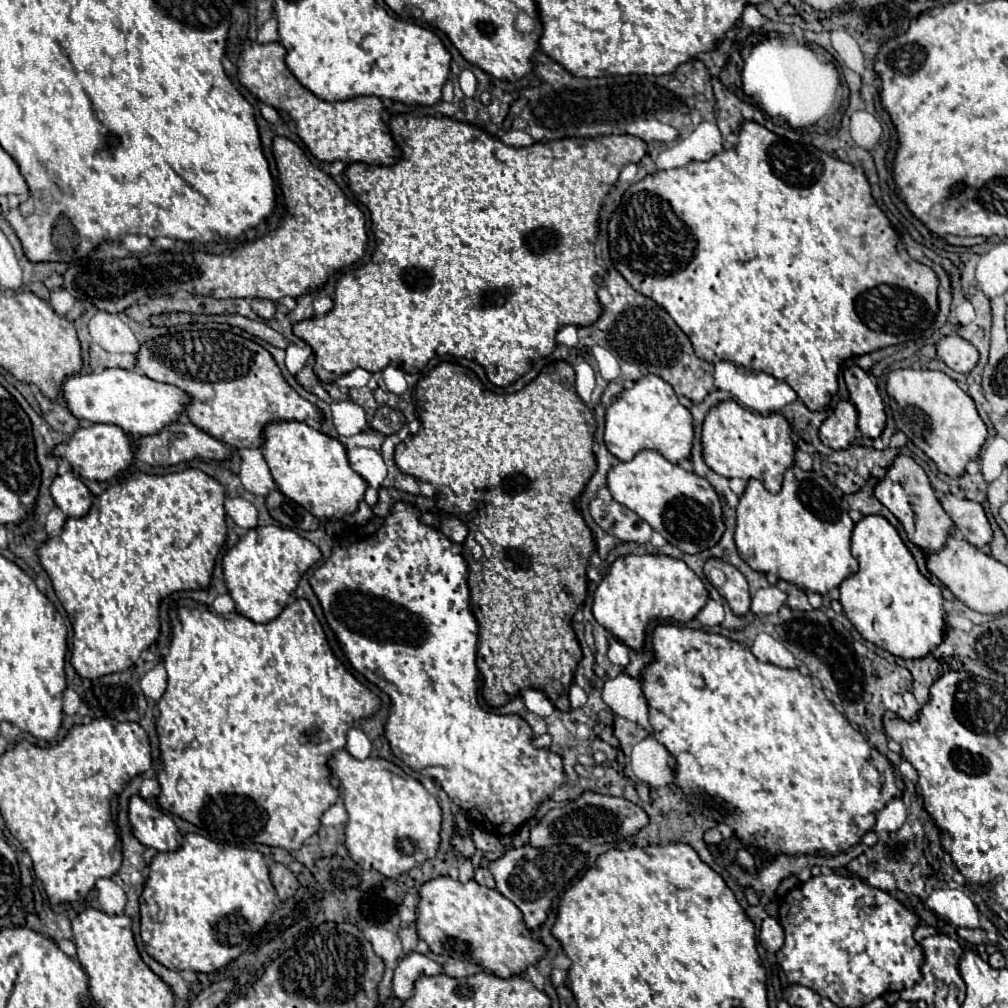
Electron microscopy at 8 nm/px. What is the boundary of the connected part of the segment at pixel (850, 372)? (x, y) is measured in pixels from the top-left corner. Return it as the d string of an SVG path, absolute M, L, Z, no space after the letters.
M850 365L844 371L844 381L850 393L850 401L858 411L858 429L866 437L878 437L886 425L884 401L872 383L870 375L858 365Z

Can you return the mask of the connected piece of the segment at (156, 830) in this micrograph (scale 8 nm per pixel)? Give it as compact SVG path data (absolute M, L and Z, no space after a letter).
M132 795L128 801L128 819L132 825L134 837L144 845L156 851L174 851L180 845L180 835L162 809L144 801L140 795Z

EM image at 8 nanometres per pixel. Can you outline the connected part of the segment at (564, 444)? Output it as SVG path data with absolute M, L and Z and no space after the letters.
M552 361L546 365L534 381L530 381L524 389L510 393L510 395L500 395L488 391L480 379L474 375L474 371L456 365L456 363L440 363L436 365L422 381L416 385L416 407L420 411L420 431L416 435L410 435L406 441L398 443L394 449L394 461L402 473L408 473L420 481L428 481L436 489L436 507L458 515L470 529L470 537L482 545L482 557L474 559L472 549L464 549L464 557L468 563L468 587L470 587L470 603L474 607L474 615L480 623L480 639L478 639L478 655L476 655L476 665L478 671L484 679L482 685L482 697L490 707L500 707L512 697L516 697L524 689L538 689L546 693L546 697L554 703L556 709L560 711L570 711L568 703L568 689L572 685L574 669L582 657L580 645L576 641L576 635L570 627L570 619L576 613L576 609L584 603L586 597L586 567L588 567L588 557L594 551L594 539L592 531L586 527L582 513L578 511L576 503L582 493L582 485L590 479L590 473L594 473L594 453L592 453L592 441L594 441L594 431L596 431L596 421L592 415L592 409L586 407L580 397L576 395L574 389L574 369L566 361Z

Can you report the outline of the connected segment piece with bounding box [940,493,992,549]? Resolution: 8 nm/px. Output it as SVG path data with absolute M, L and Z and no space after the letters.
M944 493L940 497L940 503L954 521L954 527L962 533L962 537L970 541L970 545L986 549L992 539L992 529L984 515L984 509L978 503L970 499L958 499L952 493Z

